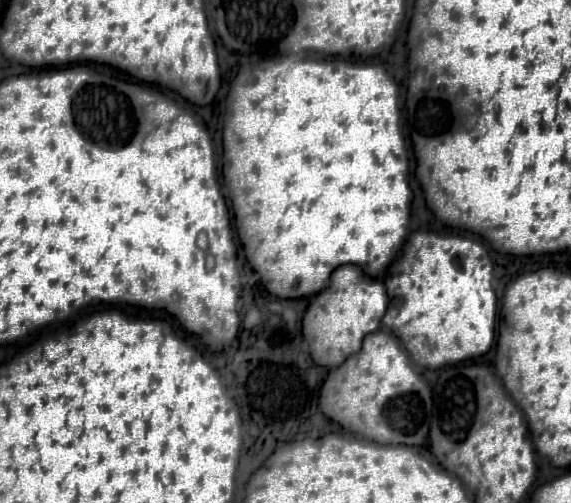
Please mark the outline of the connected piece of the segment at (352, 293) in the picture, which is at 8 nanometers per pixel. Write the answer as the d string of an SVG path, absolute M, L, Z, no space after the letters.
M345 264L335 268L327 290L311 298L311 308L303 316L303 338L309 344L311 358L319 366L335 368L343 364L351 354L359 352L365 334L375 332L387 310L385 284L379 278L367 276L359 266Z

